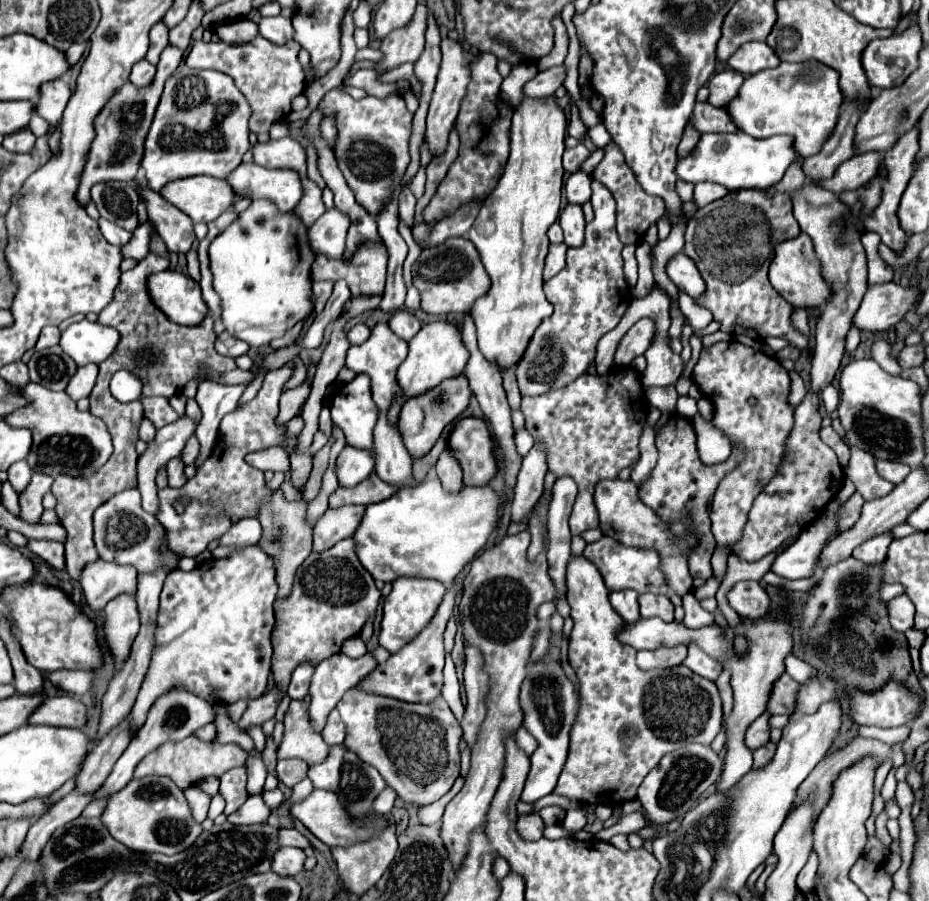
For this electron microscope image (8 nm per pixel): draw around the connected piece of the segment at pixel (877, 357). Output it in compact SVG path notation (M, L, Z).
M888 339L875 340L872 345L872 358L880 365L886 372L900 376L902 368L896 360L890 356L891 344Z

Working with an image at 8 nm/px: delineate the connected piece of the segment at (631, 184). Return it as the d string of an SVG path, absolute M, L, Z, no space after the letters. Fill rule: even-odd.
M610 142L608 150L604 150L604 160L598 164L592 178L604 184L616 200L616 230L622 244L638 244L644 238L644 232L662 218L664 200L658 196L648 196L642 190L642 186L636 182L632 170L624 162L624 156L620 154L618 146L614 146L614 142Z

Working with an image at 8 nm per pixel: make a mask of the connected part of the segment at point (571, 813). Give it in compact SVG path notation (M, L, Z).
M582 806L582 808L570 808L570 810L566 812L566 818L564 818L562 826L564 826L566 830L570 830L570 832L578 832L578 830L582 830L582 828L586 826L588 816L590 816L590 810L584 808L584 806Z

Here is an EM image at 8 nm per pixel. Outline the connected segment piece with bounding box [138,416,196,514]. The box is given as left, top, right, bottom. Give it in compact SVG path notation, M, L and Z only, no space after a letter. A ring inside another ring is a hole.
M182 416L176 422L164 426L158 430L152 444L148 444L148 450L144 456L138 458L138 490L142 494L142 506L150 514L156 514L158 510L158 488L156 488L156 474L158 470L174 456L180 456L184 450L188 438L196 430L196 420L190 416Z

